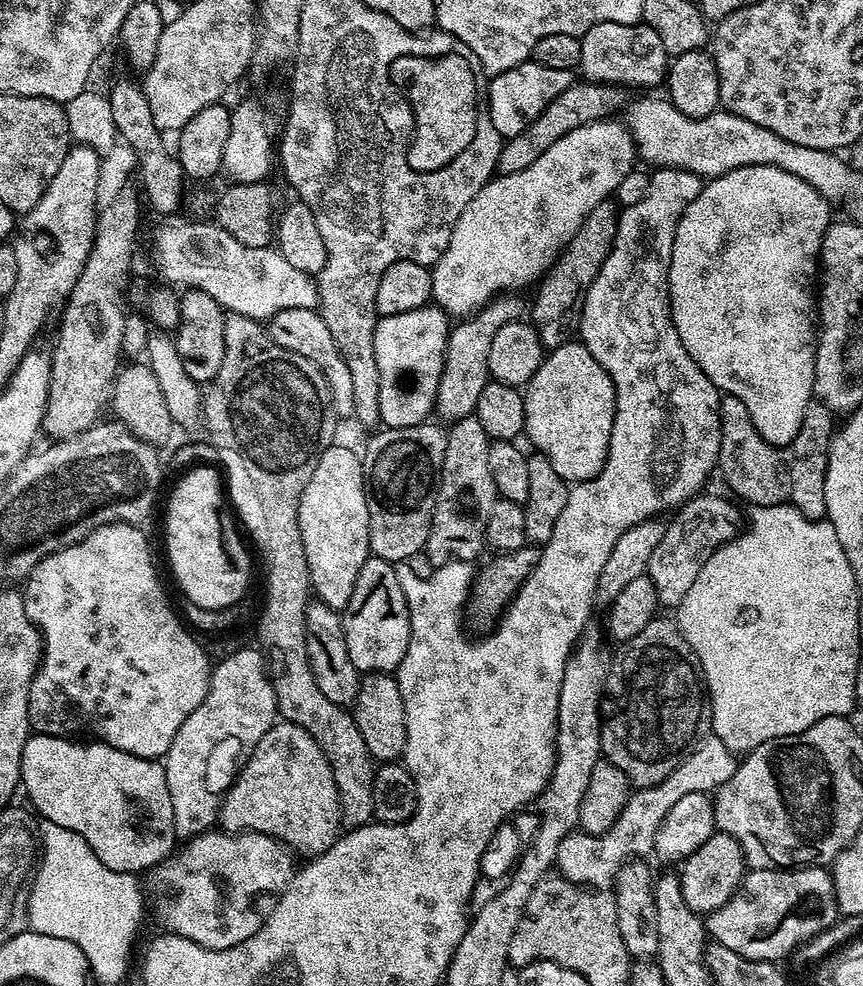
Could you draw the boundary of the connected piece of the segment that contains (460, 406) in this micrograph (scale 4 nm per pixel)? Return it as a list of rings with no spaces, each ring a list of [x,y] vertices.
[[[501,294],[472,315],[463,317],[459,322],[451,325],[434,409],[435,415],[441,416],[439,417],[441,421],[455,422],[475,413],[478,397],[490,382],[488,359],[490,358],[490,342],[494,342],[494,334],[498,334],[498,330],[502,330],[506,322],[519,320],[525,315],[525,305],[523,308],[516,296],[519,295]]]

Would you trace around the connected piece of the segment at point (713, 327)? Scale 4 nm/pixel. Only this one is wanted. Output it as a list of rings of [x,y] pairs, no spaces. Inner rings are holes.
[[[762,164],[742,166],[730,170],[721,176],[711,177],[701,187],[698,198],[686,206],[682,218],[678,222],[678,230],[674,238],[672,261],[668,271],[668,295],[672,301],[672,321],[678,330],[678,338],[682,338],[682,346],[686,346],[686,354],[694,358],[694,362],[710,378],[710,382],[721,393],[742,398],[742,406],[750,414],[754,426],[758,430],[761,441],[768,446],[783,446],[791,442],[798,434],[804,421],[804,415],[812,402],[812,387],[816,373],[816,341],[818,339],[818,300],[814,295],[814,285],[818,280],[818,253],[829,224],[834,216],[830,209],[830,201],[810,182],[802,182],[798,174],[790,174],[786,170],[778,170],[778,166]]]

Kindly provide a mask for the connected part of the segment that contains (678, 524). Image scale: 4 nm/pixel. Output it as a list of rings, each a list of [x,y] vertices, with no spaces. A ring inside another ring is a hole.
[[[697,494],[680,505],[671,517],[673,520],[667,521],[662,542],[658,542],[658,546],[654,546],[654,554],[650,554],[646,574],[650,582],[654,582],[654,590],[665,609],[679,608],[686,590],[694,586],[694,578],[698,578],[698,570],[702,570],[710,554],[729,540],[736,539],[741,531],[740,512],[731,504],[731,499],[728,501],[720,496],[704,495]]]

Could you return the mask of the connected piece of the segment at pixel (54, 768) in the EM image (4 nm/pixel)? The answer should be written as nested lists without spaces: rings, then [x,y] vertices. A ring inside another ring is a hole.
[[[29,735],[22,750],[20,767],[20,782],[23,791],[28,791],[27,803],[37,813],[40,811],[44,820],[74,830],[74,834],[81,836],[90,850],[98,854],[102,866],[110,866],[110,870],[119,872],[147,873],[171,855],[178,844],[174,806],[170,789],[166,787],[163,763],[159,759],[147,760],[126,754],[126,750],[118,750],[103,742],[80,742],[62,736]]]

